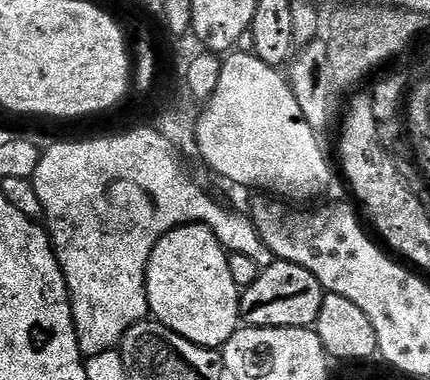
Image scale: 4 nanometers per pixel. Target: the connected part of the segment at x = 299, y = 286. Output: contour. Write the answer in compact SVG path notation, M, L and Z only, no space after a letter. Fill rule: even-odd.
M275 259L267 269L261 270L252 287L241 294L240 305L244 310L244 321L252 329L279 329L313 326L320 315L324 290L322 284L304 267Z

